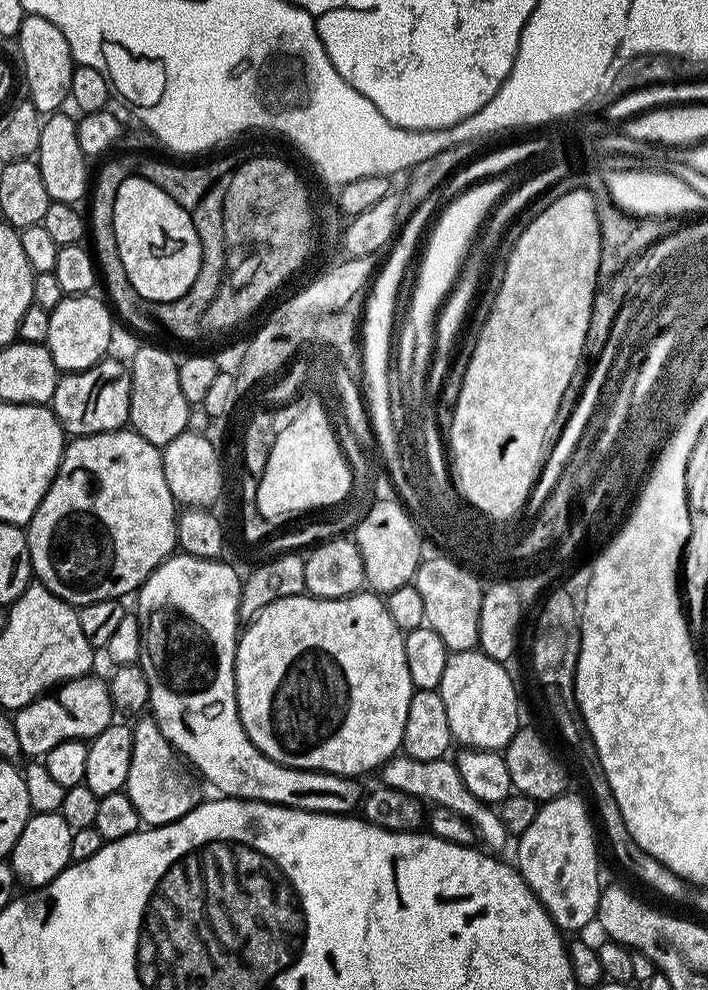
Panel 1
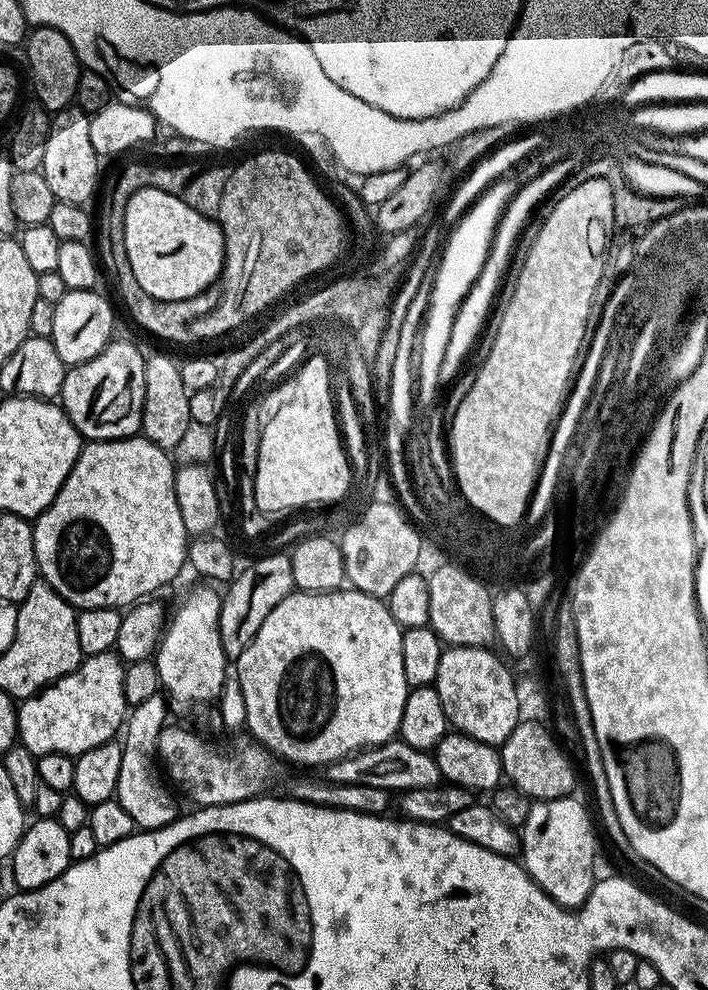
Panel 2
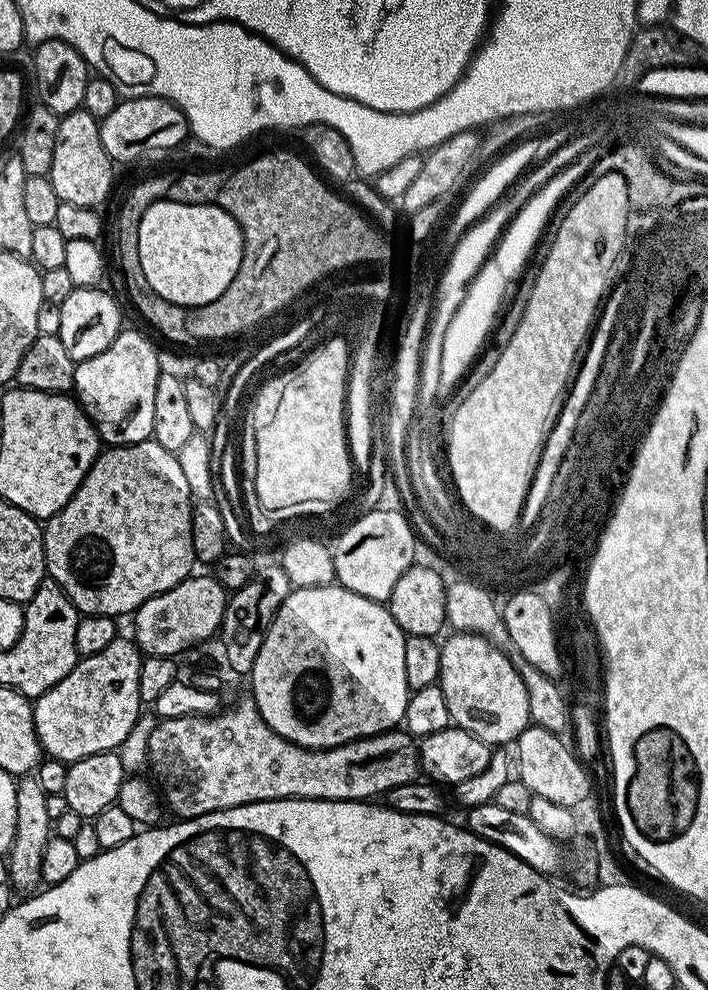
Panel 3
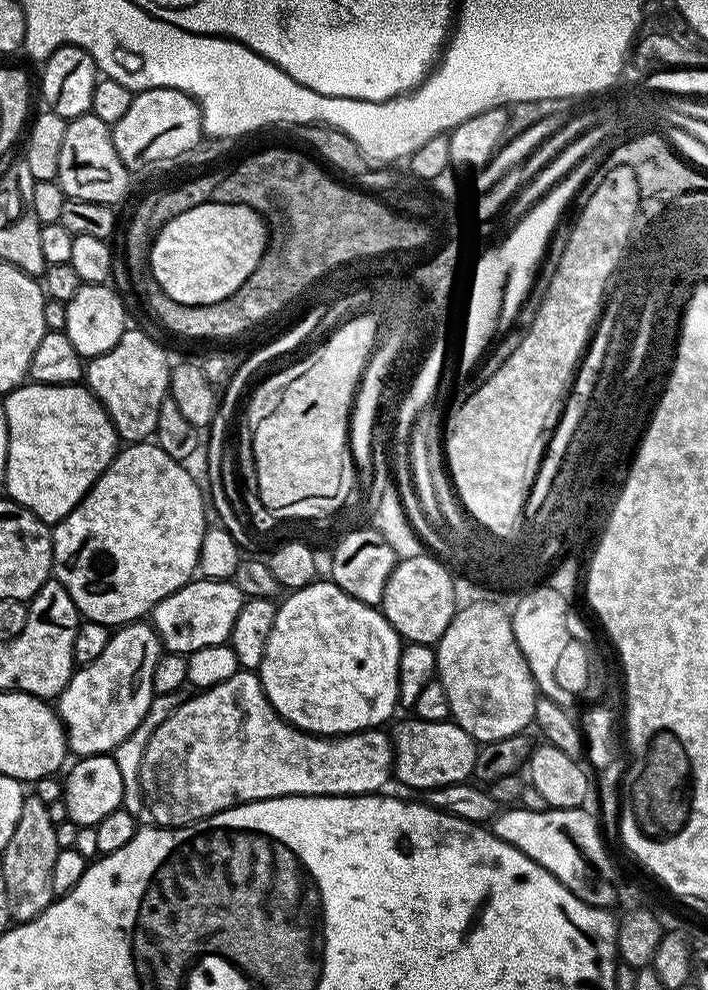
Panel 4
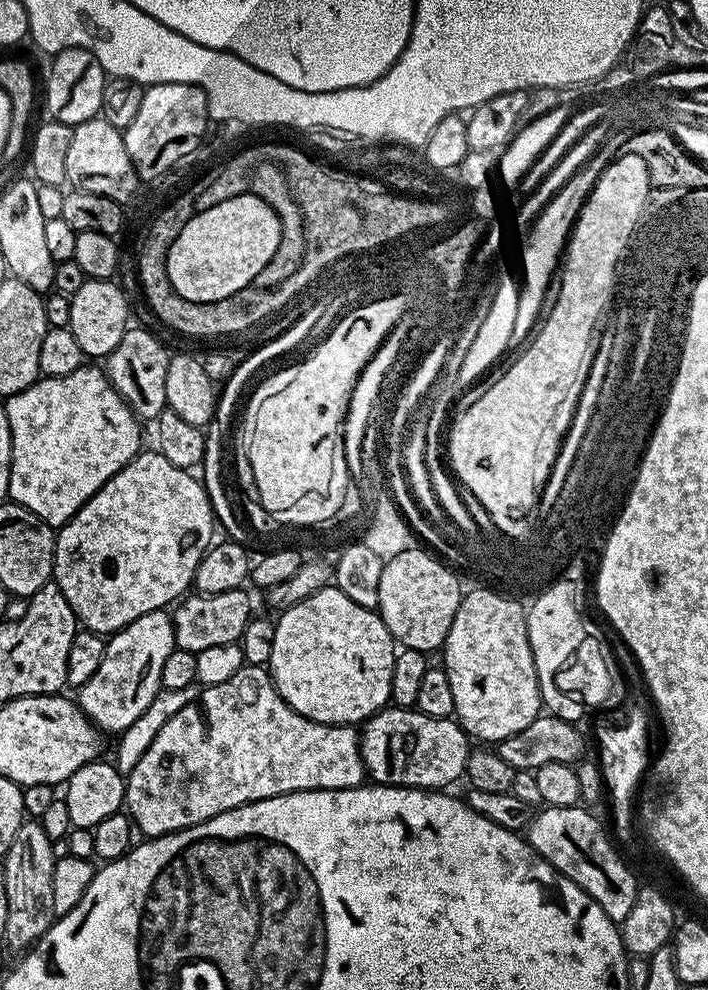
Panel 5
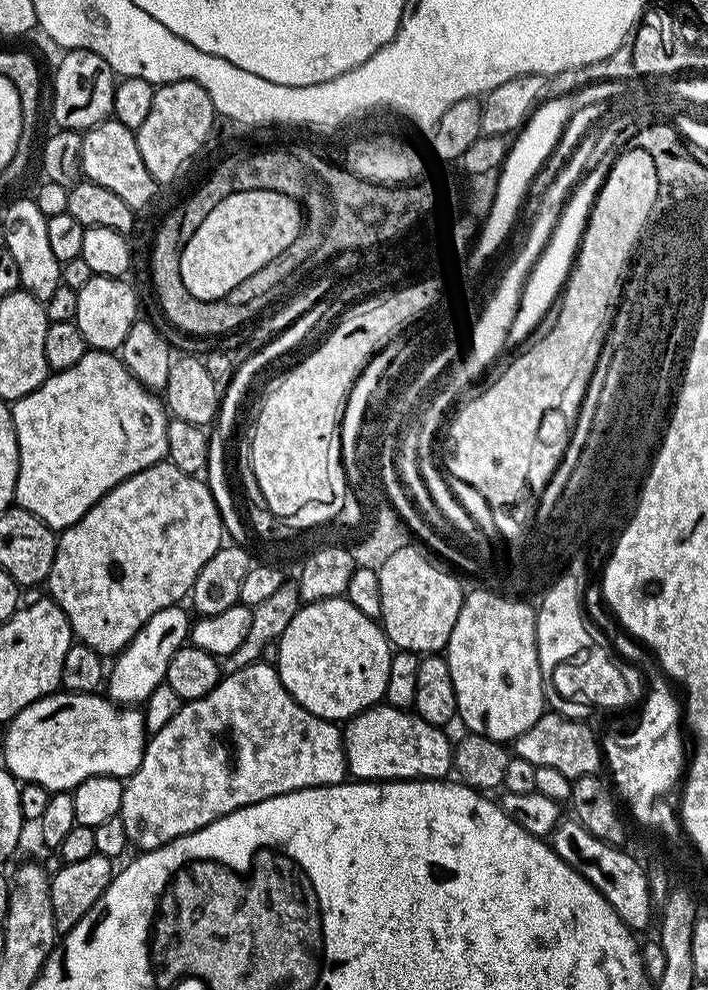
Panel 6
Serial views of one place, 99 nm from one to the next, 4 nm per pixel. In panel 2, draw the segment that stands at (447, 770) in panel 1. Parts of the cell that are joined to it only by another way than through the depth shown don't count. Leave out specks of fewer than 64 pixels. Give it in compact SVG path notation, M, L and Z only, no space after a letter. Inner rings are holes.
M399 738L378 744L375 748L365 748L344 760L335 760L333 764L327 765L326 776L334 784L365 784L389 790L433 788L442 780L438 762L432 752L414 750L414 746L406 746Z

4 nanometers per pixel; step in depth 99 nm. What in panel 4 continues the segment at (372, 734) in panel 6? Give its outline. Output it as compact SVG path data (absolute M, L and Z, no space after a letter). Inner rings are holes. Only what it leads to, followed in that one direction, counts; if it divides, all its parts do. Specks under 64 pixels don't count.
M409 718L391 733L394 776L408 788L441 788L447 784L465 783L475 773L477 741L451 719L426 722Z

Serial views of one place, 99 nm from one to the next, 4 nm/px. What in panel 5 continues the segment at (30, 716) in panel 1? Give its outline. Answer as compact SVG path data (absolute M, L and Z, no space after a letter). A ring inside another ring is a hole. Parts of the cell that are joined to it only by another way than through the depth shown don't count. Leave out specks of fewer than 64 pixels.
M161 610L142 614L120 632L111 633L102 666L78 690L78 703L101 733L121 734L145 712L161 690L162 665L176 649L172 617Z

